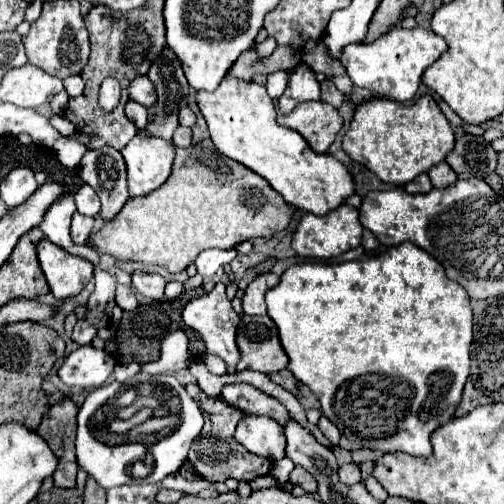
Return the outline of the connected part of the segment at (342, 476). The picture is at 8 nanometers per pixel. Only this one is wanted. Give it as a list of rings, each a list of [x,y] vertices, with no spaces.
[[[343,464],[339,468],[339,480],[343,484],[347,484],[347,486],[357,484],[357,482],[361,482],[361,472],[359,472],[359,468],[355,464]]]

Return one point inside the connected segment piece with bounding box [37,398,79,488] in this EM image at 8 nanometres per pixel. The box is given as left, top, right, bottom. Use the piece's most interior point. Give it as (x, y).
(58, 427)

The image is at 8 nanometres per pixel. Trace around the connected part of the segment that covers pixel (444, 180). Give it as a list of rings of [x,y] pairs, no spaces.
[[[439,162],[437,166],[433,166],[429,170],[429,178],[433,182],[433,186],[447,186],[447,184],[453,184],[457,180],[457,174],[453,172],[453,168],[447,164],[447,162]]]

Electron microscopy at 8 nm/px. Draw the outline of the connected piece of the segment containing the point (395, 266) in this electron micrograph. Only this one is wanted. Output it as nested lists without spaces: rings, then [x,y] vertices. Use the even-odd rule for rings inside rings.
[[[403,242],[399,246],[391,246],[379,256],[361,256],[359,260],[343,262],[343,264],[321,264],[321,262],[305,262],[287,268],[281,276],[281,282],[265,294],[267,314],[279,328],[281,346],[289,356],[289,370],[295,374],[299,382],[303,382],[321,402],[323,414],[341,430],[345,440],[359,448],[381,450],[381,452],[405,452],[409,456],[431,456],[431,432],[439,426],[447,424],[455,416],[455,408],[461,402],[463,388],[469,376],[469,350],[473,340],[473,320],[471,320],[471,304],[469,294],[455,280],[447,278],[445,268],[425,250],[417,248],[411,242]]]

